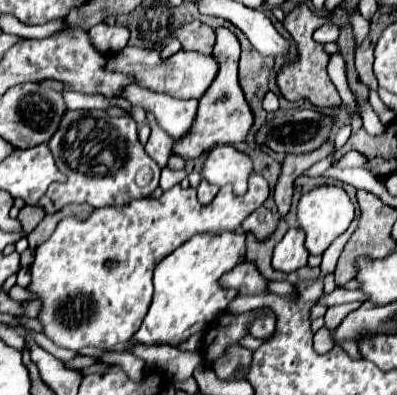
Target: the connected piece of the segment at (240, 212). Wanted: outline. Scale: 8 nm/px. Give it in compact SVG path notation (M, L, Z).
M252 174L252 176L248 178L248 192L246 192L244 196L236 196L236 194L232 192L232 186L224 186L224 188L220 188L220 192L218 192L218 196L212 200L212 204L208 204L206 208L196 200L196 190L194 190L194 188L184 190L182 186L174 186L174 188L170 188L168 192L164 192L160 198L148 196L148 198L140 198L140 200L130 200L130 202L124 204L124 206L94 208L92 214L90 214L86 220L80 220L80 218L76 218L76 216L68 216L68 218L60 220L58 226L56 226L56 230L54 230L54 234L52 234L44 244L40 244L40 246L36 248L36 258L34 258L34 264L30 266L32 278L34 278L32 284L30 284L30 290L38 292L38 294L40 294L40 300L44 302L44 310L42 310L42 314L40 314L40 322L44 324L44 334L46 334L54 344L58 344L58 346L62 346L62 348L68 348L68 350L80 350L80 348L84 348L84 346L112 348L112 346L116 346L116 344L130 342L132 336L136 334L138 326L142 324L142 318L146 316L148 306L150 306L150 302L152 302L152 272L154 272L154 266L156 266L162 258L166 258L168 254L172 254L172 250L176 250L178 246L182 246L182 244L184 244L188 238L192 238L194 234L200 234L200 232L238 230L240 224L242 224L256 208L260 208L260 206L264 204L264 200L268 198L268 194L270 194L268 182L266 182L262 176Z

